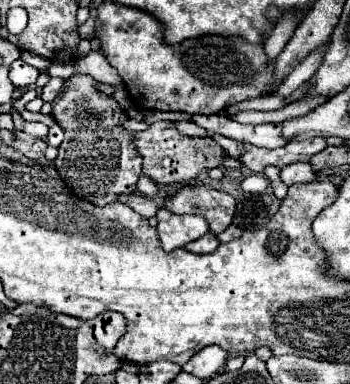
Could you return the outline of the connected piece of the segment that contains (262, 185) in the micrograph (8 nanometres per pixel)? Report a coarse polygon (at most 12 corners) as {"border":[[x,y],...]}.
{"border":[[263,175],[244,178],[241,187],[245,192],[262,194],[269,186]]}

